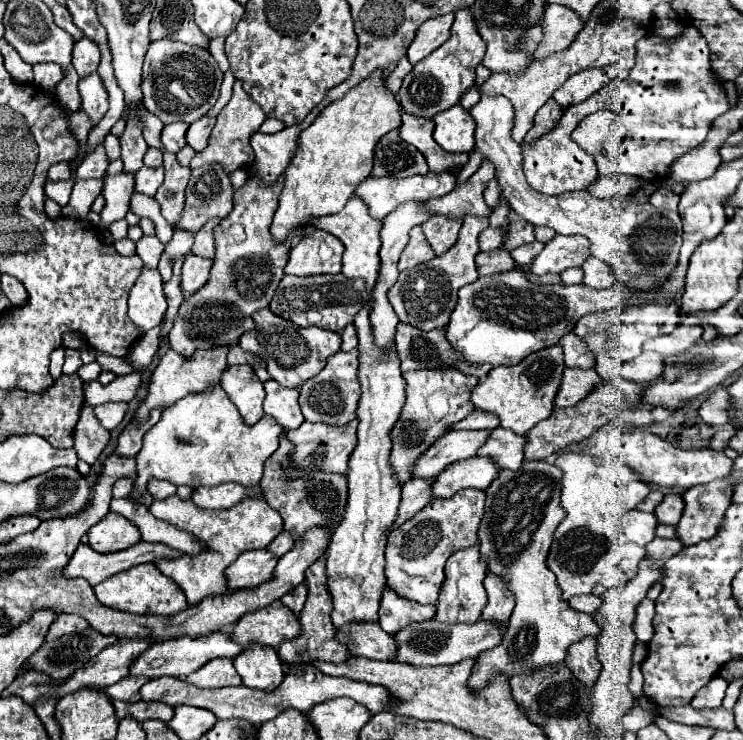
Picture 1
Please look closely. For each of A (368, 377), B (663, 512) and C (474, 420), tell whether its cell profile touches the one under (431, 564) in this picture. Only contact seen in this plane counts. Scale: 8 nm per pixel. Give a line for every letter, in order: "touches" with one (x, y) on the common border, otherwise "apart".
A: touches (384, 560)
B: apart
C: apart

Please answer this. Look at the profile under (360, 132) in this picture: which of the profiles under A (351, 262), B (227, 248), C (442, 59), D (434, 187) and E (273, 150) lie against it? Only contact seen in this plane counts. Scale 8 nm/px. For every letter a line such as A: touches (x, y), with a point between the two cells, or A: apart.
A: touches (331, 213)
B: touches (272, 217)
C: touches (399, 103)
D: touches (361, 182)
E: touches (295, 152)

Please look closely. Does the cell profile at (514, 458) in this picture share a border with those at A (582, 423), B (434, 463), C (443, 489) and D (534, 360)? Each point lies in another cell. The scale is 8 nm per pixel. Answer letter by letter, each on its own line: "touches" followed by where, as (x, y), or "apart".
A: touches (523, 448)
B: touches (482, 444)
C: touches (491, 458)
D: touches (511, 430)

